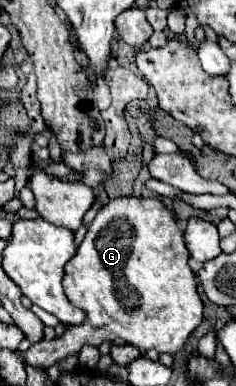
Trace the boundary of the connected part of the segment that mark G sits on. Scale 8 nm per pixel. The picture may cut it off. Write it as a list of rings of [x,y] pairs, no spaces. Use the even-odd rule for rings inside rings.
[[[120,197],[112,199],[98,211],[76,255],[64,269],[64,291],[76,307],[86,311],[86,321],[82,325],[66,327],[66,333],[62,337],[30,345],[28,351],[20,353],[24,365],[46,369],[62,361],[64,357],[78,353],[84,345],[100,345],[102,341],[114,339],[136,345],[140,351],[156,349],[158,353],[174,355],[176,351],[182,351],[186,347],[188,337],[202,323],[204,303],[198,293],[196,273],[188,265],[184,235],[178,229],[174,215],[156,197]]]

